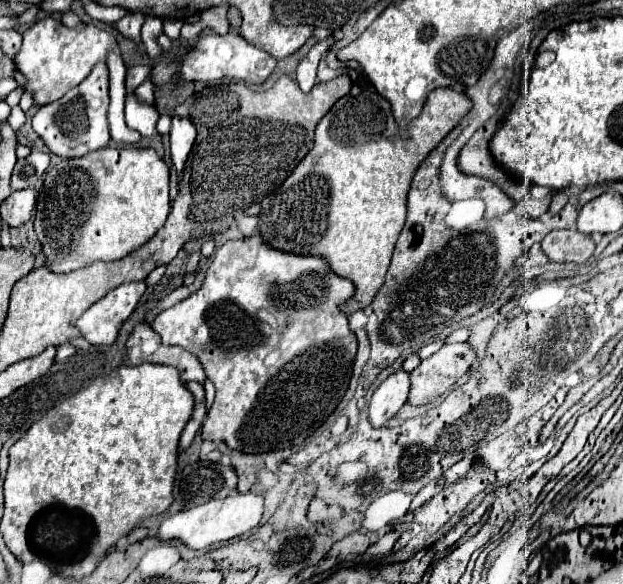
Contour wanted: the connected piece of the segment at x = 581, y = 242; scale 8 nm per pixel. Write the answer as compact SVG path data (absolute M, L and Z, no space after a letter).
M560 229L542 239L542 251L556 263L586 263L594 253L594 241L576 229Z

